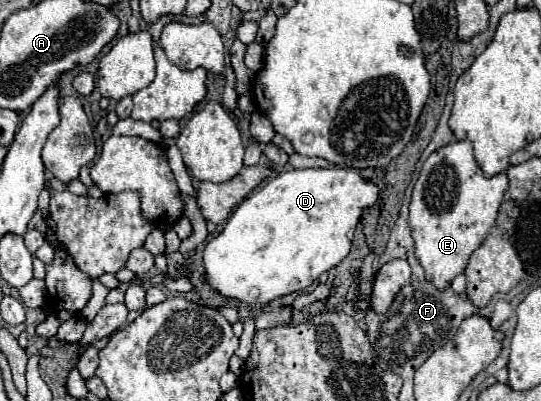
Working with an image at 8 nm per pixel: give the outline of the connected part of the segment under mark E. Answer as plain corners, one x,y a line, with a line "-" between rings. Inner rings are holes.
452,140
428,156
412,190
408,222
416,242
416,258
426,272
426,280
438,290
448,288
450,282
464,272
470,254
484,242
488,230
494,226
506,188
508,178
504,174
490,180
484,178
468,140

